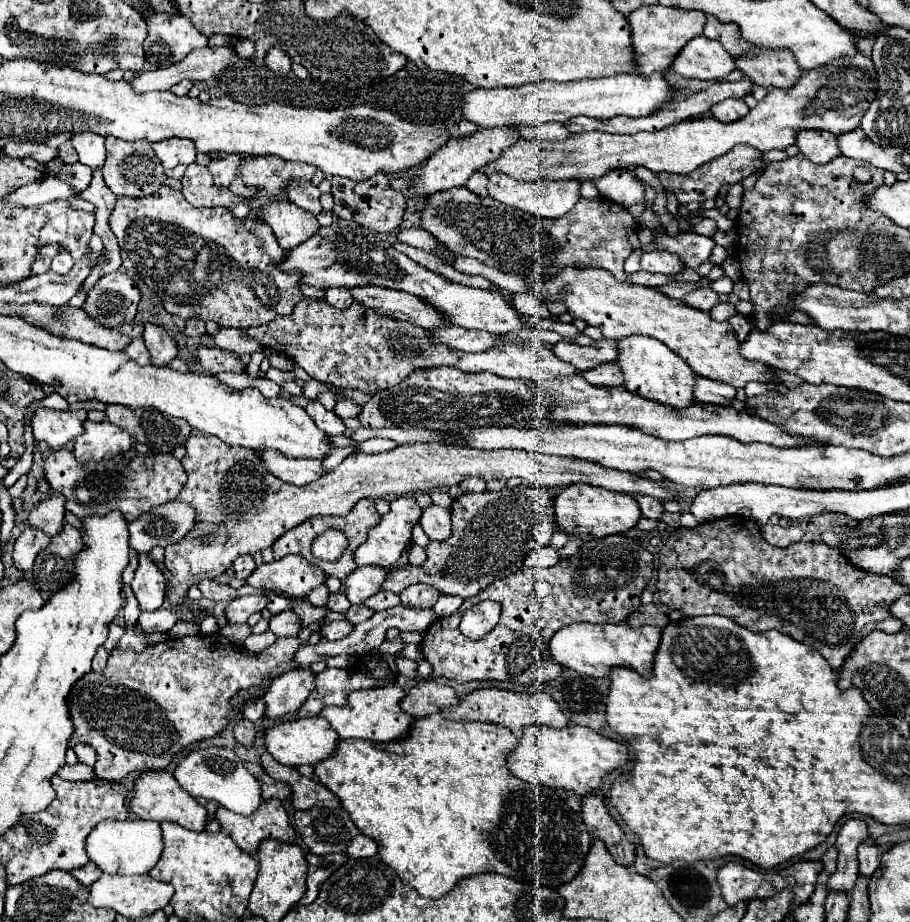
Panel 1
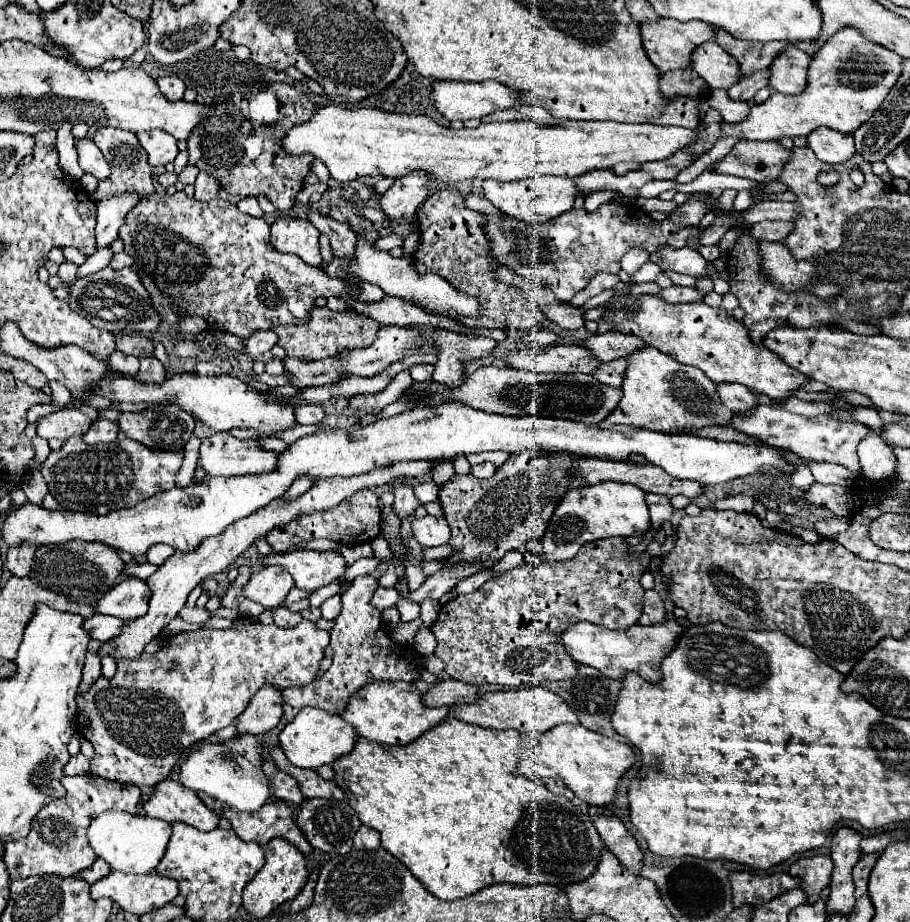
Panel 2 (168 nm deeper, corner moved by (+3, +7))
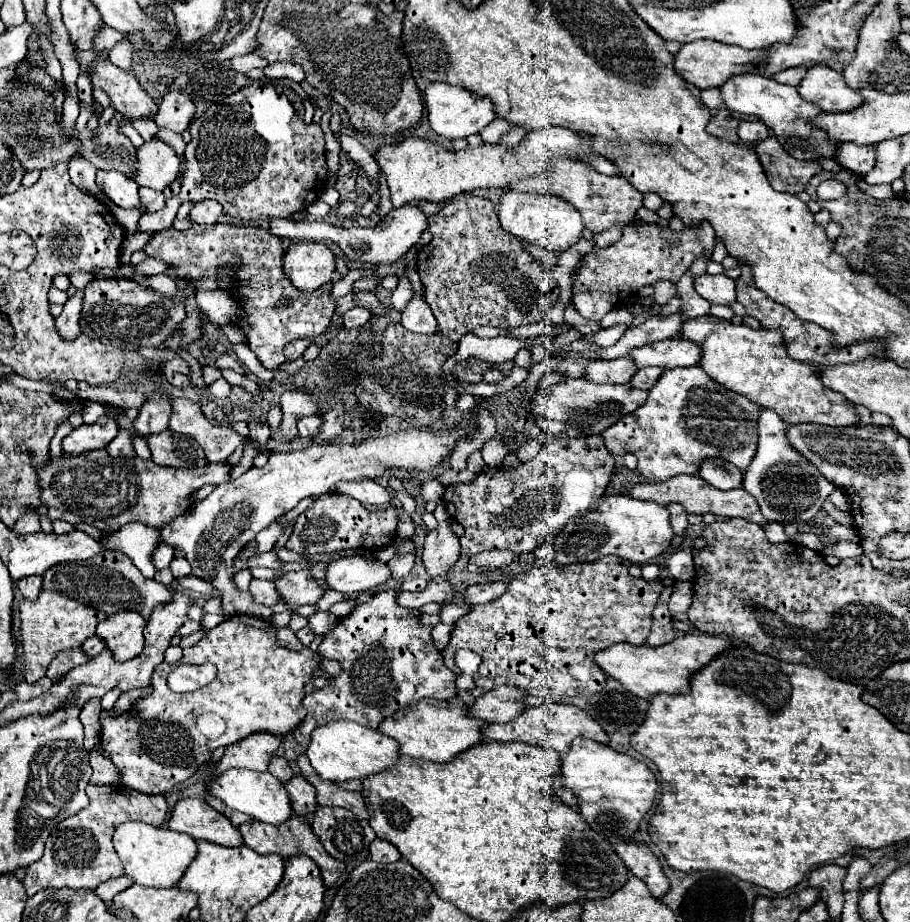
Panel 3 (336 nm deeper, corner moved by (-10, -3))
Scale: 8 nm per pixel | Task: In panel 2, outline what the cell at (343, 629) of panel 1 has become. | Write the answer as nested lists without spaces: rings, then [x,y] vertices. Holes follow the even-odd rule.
[[[244,618],[236,620],[228,630],[198,628],[196,632],[180,632],[170,636],[154,654],[142,652],[140,658],[120,658],[112,678],[100,676],[88,692],[76,696],[80,734],[90,740],[96,750],[90,772],[136,786],[156,786],[160,780],[168,778],[186,748],[238,718],[264,684],[276,684],[282,690],[310,684],[328,642],[330,632],[318,628],[316,622],[310,620],[302,620],[294,628],[280,628],[276,624],[264,626],[258,620]]]

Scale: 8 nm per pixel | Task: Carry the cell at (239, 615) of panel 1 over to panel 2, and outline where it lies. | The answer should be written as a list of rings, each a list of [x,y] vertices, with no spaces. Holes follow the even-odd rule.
[[[262,568],[254,572],[244,586],[244,598],[272,608],[274,604],[284,604],[292,586],[294,582],[290,580],[290,574],[282,572],[282,568]]]

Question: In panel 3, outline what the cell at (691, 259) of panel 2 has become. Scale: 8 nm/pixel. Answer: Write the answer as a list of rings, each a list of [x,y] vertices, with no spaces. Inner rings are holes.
[[[725,274],[699,276],[695,280],[695,290],[701,298],[705,298],[711,304],[731,306],[735,302],[735,282],[731,278],[727,278]]]

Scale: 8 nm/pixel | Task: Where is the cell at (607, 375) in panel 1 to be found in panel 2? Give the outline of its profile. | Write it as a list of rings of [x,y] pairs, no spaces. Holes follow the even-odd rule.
[[[620,358],[620,360],[612,360],[612,362],[602,362],[596,368],[594,378],[612,388],[620,388],[622,380],[624,380],[624,372],[626,372],[626,360]]]

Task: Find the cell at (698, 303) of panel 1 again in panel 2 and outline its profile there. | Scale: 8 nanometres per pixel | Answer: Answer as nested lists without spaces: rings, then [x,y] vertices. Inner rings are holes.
[[[670,286],[664,288],[658,294],[662,300],[670,302],[670,304],[684,304],[684,302],[702,302],[704,294],[698,288],[688,288],[688,286]]]

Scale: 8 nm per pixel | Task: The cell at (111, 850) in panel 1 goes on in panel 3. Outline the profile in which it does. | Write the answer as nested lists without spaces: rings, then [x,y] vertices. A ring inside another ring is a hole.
[[[125,822],[115,830],[113,846],[125,866],[125,874],[137,884],[153,888],[171,888],[185,874],[193,858],[197,856],[197,844],[193,838],[167,828],[153,828],[145,822]]]

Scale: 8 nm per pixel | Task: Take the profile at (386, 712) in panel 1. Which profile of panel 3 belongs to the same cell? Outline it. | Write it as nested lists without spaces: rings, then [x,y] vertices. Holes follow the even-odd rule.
[[[423,698],[417,704],[411,704],[399,714],[393,714],[391,718],[385,718],[379,724],[379,732],[395,738],[401,746],[401,754],[421,758],[421,760],[431,760],[431,762],[447,762],[453,760],[457,754],[465,752],[467,748],[481,744],[481,728],[487,726],[489,722],[479,720],[469,716],[469,708],[465,706],[463,700],[433,700],[433,698]]]

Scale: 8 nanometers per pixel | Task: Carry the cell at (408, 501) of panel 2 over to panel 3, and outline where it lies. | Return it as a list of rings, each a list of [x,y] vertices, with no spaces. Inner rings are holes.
[[[429,480],[429,482],[425,482],[425,484],[421,486],[421,496],[423,496],[423,500],[433,500],[433,502],[437,502],[437,500],[441,500],[443,490],[445,490],[445,486],[443,486],[441,482]]]

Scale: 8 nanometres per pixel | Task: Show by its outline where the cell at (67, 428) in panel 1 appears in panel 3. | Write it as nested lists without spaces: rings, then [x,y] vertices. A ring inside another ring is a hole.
[[[101,416],[95,424],[87,426],[79,426],[75,428],[65,440],[63,440],[63,450],[67,454],[87,454],[91,450],[101,450],[105,448],[115,436],[117,436],[117,424],[107,418],[107,416]]]

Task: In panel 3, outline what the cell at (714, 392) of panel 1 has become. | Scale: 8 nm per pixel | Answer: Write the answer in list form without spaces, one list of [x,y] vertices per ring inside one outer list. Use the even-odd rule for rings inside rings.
[[[763,410],[763,414],[759,414],[759,446],[751,466],[745,470],[743,488],[757,500],[769,522],[779,522],[783,526],[811,522],[835,490],[835,486],[789,444],[787,424],[773,410]]]

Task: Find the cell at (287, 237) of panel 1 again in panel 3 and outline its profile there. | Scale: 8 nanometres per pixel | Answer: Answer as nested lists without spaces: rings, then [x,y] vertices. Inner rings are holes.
[[[297,242],[287,248],[283,272],[301,292],[311,292],[331,282],[335,270],[335,254],[319,242]]]

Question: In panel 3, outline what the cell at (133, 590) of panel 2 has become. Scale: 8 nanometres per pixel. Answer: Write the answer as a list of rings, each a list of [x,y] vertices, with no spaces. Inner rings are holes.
[[[119,612],[97,626],[97,636],[105,642],[117,662],[125,662],[143,650],[145,626],[147,622],[139,618],[139,614]]]

